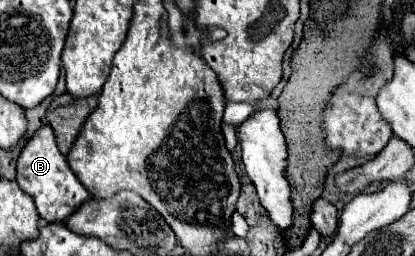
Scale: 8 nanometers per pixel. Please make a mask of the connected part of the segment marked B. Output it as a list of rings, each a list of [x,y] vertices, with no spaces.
[[[43,126],[41,130],[37,130],[35,136],[25,144],[25,148],[17,160],[17,184],[21,186],[23,192],[33,196],[39,216],[47,222],[67,222],[69,216],[85,200],[91,198],[89,190],[73,174],[65,156],[59,152],[51,126]]]

